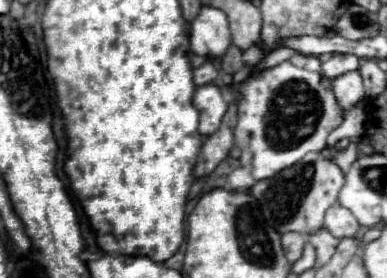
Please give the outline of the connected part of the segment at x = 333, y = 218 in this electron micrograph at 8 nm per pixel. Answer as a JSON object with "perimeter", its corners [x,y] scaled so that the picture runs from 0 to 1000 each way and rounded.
{"perimeter":[[[858,741],[848,763],[842,763],[842,799],[837,799],[842,827],[868,849],[868,856],[904,856],[904,849],[920,849],[925,842],[925,791],[910,777],[910,763],[899,748],[884,748],[884,741]]]}

